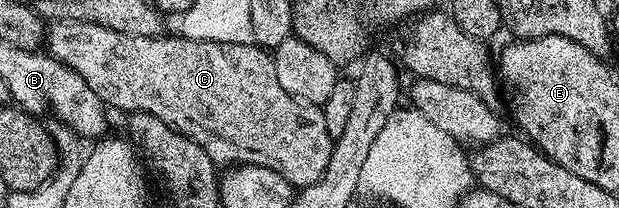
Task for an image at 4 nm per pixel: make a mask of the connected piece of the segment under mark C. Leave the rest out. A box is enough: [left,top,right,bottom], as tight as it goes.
[44,19,332,189]

